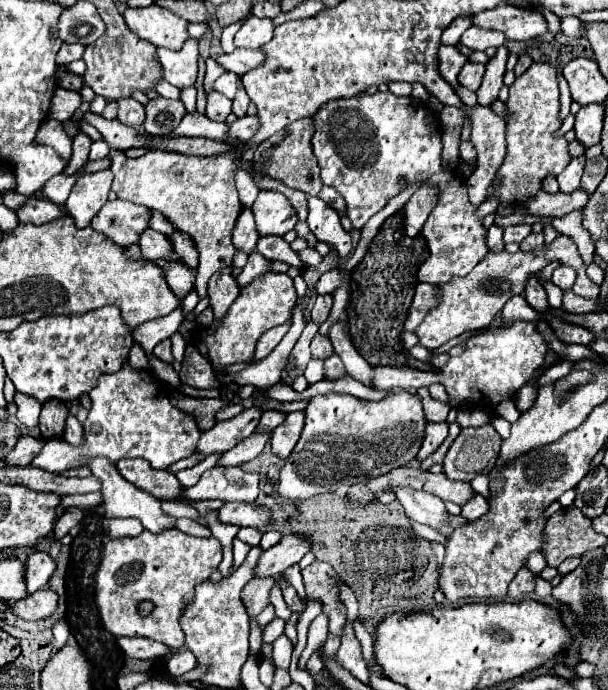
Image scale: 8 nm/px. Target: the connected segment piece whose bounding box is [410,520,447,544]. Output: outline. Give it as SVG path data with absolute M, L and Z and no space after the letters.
M410 520L413 530L417 533L418 536L427 539L428 541L435 541L441 544L444 544L447 541L447 538L444 537L441 533L431 527L424 527L421 524L416 524L413 520Z

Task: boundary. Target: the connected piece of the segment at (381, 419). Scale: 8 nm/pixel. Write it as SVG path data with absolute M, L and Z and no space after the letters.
M391 389L393 395L385 397L383 401L365 401L357 399L353 395L317 395L307 405L307 421L303 427L303 433L289 455L287 463L281 469L279 475L279 487L277 493L291 501L309 499L313 495L321 493L333 493L339 485L355 485L365 483L379 475L387 475L395 467L403 467L407 461L417 457L417 451L421 447L421 439L425 433L425 415L421 407L421 399L417 395L411 395L405 389Z

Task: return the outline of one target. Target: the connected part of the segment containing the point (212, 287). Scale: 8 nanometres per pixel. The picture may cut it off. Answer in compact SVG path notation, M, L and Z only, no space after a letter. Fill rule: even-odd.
M225 267L225 271L219 271L209 279L209 307L213 309L213 323L221 323L225 317L225 311L231 307L233 299L239 295L239 287L235 279L231 277L231 269Z

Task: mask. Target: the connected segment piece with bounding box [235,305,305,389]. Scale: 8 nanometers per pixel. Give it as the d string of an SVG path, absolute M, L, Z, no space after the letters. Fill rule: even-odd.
M301 305L295 309L293 313L293 325L291 329L287 331L287 335L281 339L281 343L273 349L271 355L267 355L263 361L259 363L253 363L249 365L247 369L243 369L237 377L235 377L235 383L239 385L245 385L245 383L253 383L255 387L259 389L267 389L267 387L273 387L275 383L279 383L281 379L281 371L287 363L287 357L293 349L293 345L297 343L301 331L305 327L305 321L303 321L303 315L301 315Z

